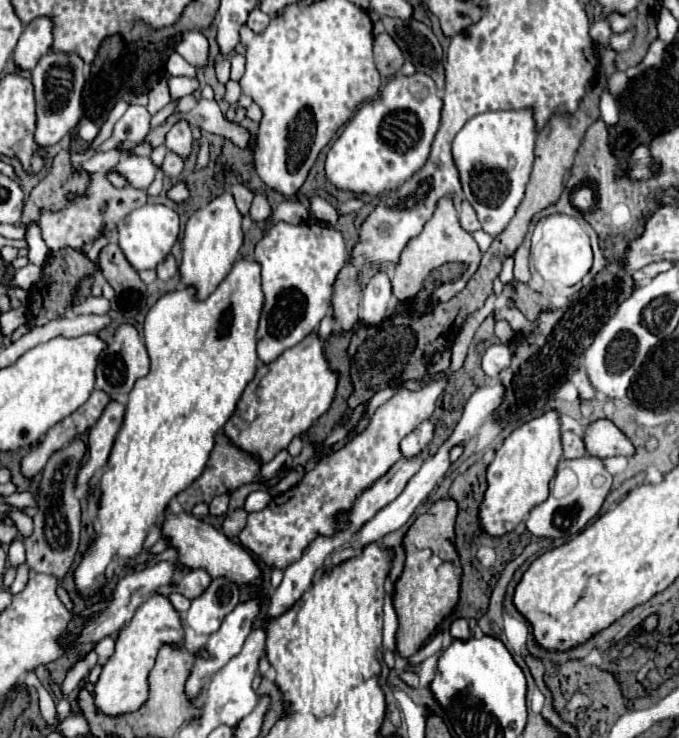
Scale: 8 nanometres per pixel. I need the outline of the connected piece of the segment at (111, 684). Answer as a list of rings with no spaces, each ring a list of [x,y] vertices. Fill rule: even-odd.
[[[154,594],[136,610],[134,618],[120,630],[120,636],[116,640],[116,652],[102,666],[102,674],[94,688],[94,702],[102,714],[128,714],[138,710],[146,702],[148,674],[154,668],[160,646],[164,644],[184,646],[184,626],[180,620],[180,612],[172,606],[168,596]]]

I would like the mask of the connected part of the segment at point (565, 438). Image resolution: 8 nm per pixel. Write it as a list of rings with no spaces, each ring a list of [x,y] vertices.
[[[562,432],[562,446],[564,446],[564,458],[580,458],[586,454],[582,436],[574,432]]]

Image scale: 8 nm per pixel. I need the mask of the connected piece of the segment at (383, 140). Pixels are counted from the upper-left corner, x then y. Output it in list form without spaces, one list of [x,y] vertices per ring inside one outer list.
[[[422,72],[414,76],[396,74],[378,98],[368,100],[348,120],[326,156],[326,178],[336,188],[358,196],[380,196],[386,190],[398,188],[426,164],[440,124],[440,112],[442,100],[430,76]]]

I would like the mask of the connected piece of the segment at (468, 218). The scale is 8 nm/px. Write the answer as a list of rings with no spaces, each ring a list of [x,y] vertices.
[[[464,200],[458,214],[460,214],[460,226],[462,226],[466,232],[476,232],[476,230],[480,230],[480,222],[478,222],[476,212],[474,212],[474,208],[470,206],[470,202]]]

